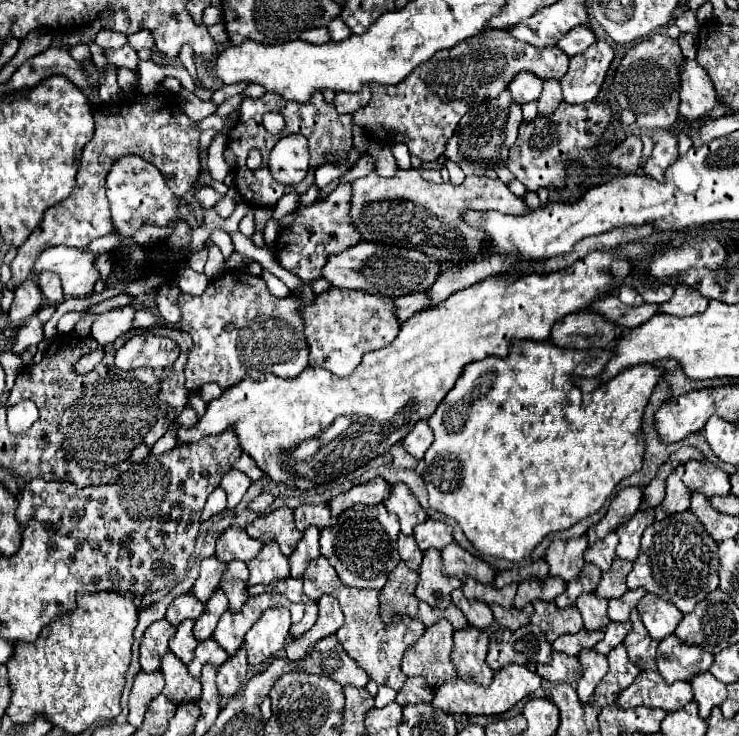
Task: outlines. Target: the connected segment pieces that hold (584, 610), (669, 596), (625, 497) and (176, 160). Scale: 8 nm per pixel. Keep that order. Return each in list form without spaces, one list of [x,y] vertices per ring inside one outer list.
[[[582,594],[576,602],[576,608],[580,610],[580,614],[584,618],[586,630],[602,630],[610,622],[610,618],[606,614],[608,600],[604,600],[604,598],[596,598],[594,594]]]
[[[690,510],[654,522],[642,536],[642,548],[628,574],[628,588],[644,588],[676,604],[682,614],[718,588],[718,544]]]
[[[634,486],[622,488],[622,490],[614,496],[612,504],[608,506],[604,518],[602,518],[598,524],[594,524],[594,526],[586,532],[588,542],[594,544],[596,540],[600,540],[600,538],[604,538],[606,534],[614,532],[620,524],[624,524],[628,518],[632,518],[632,514],[638,510],[640,502],[642,502],[642,488],[634,488]]]
[[[132,92],[118,98],[114,104],[102,104],[94,110],[96,132],[94,138],[84,146],[82,162],[76,176],[76,186],[72,194],[60,204],[44,212],[42,224],[28,236],[28,240],[18,248],[12,268],[12,280],[22,284],[34,268],[38,254],[46,246],[76,246],[84,248],[94,238],[110,234],[114,224],[110,222],[110,206],[106,198],[106,174],[110,166],[128,154],[138,154],[152,162],[160,174],[164,174],[166,184],[174,194],[184,194],[200,178],[200,130],[196,122],[190,120],[180,108],[174,94],[142,94]]]

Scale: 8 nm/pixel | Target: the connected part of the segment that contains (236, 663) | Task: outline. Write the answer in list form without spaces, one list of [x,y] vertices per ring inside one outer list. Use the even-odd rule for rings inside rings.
[[[240,646],[234,656],[230,656],[220,668],[216,676],[216,684],[222,696],[230,698],[242,688],[242,680],[248,670],[248,660],[246,660],[246,646]]]

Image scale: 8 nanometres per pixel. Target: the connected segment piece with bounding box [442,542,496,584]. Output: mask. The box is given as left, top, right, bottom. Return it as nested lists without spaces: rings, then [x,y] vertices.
[[[456,542],[448,544],[442,550],[442,562],[444,562],[444,572],[458,576],[460,580],[464,580],[466,576],[472,576],[482,584],[492,584],[496,576],[494,568],[488,562],[472,556],[464,548],[460,548]]]

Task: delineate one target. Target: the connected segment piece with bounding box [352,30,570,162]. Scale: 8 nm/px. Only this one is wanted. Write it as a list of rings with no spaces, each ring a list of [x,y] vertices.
[[[490,30],[460,42],[450,50],[434,54],[430,62],[418,66],[418,70],[414,70],[414,74],[398,86],[372,86],[372,100],[354,112],[352,118],[368,132],[370,138],[380,140],[382,144],[404,142],[410,148],[410,154],[418,156],[422,162],[436,162],[460,118],[472,106],[498,96],[522,70],[534,72],[542,80],[560,80],[566,74],[568,64],[570,58],[556,46],[536,48],[516,40],[510,32]]]

